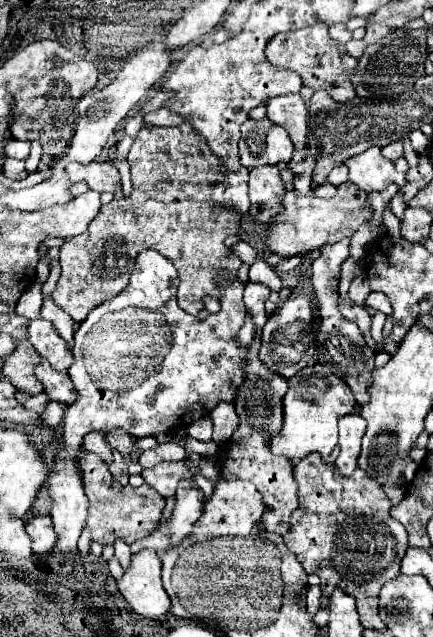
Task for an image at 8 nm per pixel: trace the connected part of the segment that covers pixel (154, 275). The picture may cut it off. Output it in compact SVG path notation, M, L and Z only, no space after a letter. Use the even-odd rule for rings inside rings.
M147 249L137 255L129 285L117 297L95 307L75 331L75 363L69 367L69 377L77 387L79 399L65 411L61 449L55 457L55 469L47 481L51 497L51 519L59 537L57 549L61 553L75 551L81 527L87 519L87 499L83 493L79 469L79 455L83 453L83 437L87 433L107 427L121 427L137 439L155 437L161 433L177 433L203 415L209 415L219 401L233 401L241 379L245 379L241 363L245 363L247 347L235 341L247 317L243 305L245 285L239 279L227 283L219 273L215 285L223 291L221 309L219 313L209 315L205 321L199 321L177 305L177 285L179 277L173 263L157 251ZM117 311L149 311L149 315L161 315L161 319L165 319L165 327L169 327L169 351L165 351L161 367L157 367L157 371L153 371L153 375L149 375L149 379L145 379L141 387L133 387L133 391L105 391L105 387L97 387L97 383L89 379L89 371L85 371L85 359L81 359L81 339L85 339L85 331L89 331L89 327L93 327L97 319L105 319L105 315L117 315Z

